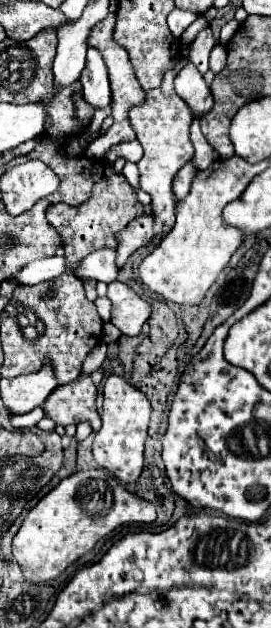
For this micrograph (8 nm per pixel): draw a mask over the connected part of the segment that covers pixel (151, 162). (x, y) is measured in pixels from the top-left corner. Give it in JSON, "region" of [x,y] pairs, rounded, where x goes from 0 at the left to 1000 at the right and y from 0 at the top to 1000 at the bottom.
{"region":[[[576,142],[539,148],[524,167],[487,170],[472,180],[480,199],[494,202],[509,225],[531,234],[531,250],[509,260],[517,269],[517,298],[561,314],[561,339],[583,361],[620,371],[642,361],[642,307],[635,307],[635,285],[664,266],[679,266],[708,247],[716,234],[701,228],[701,199],[708,199],[708,177],[679,161],[576,161]]]}

